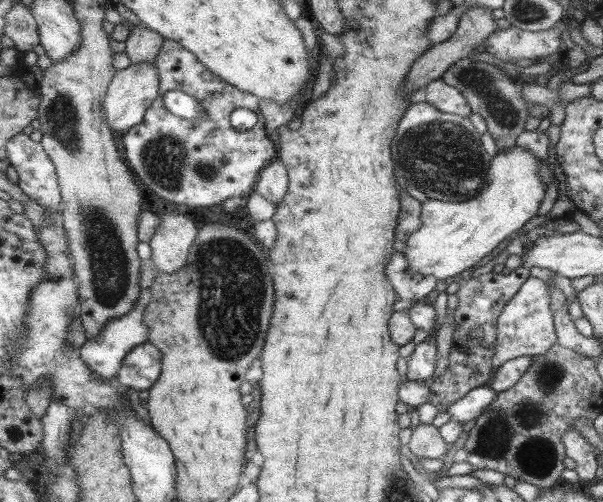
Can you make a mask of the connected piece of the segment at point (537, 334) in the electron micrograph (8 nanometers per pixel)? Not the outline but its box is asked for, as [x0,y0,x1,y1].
[491,277,557,368]

